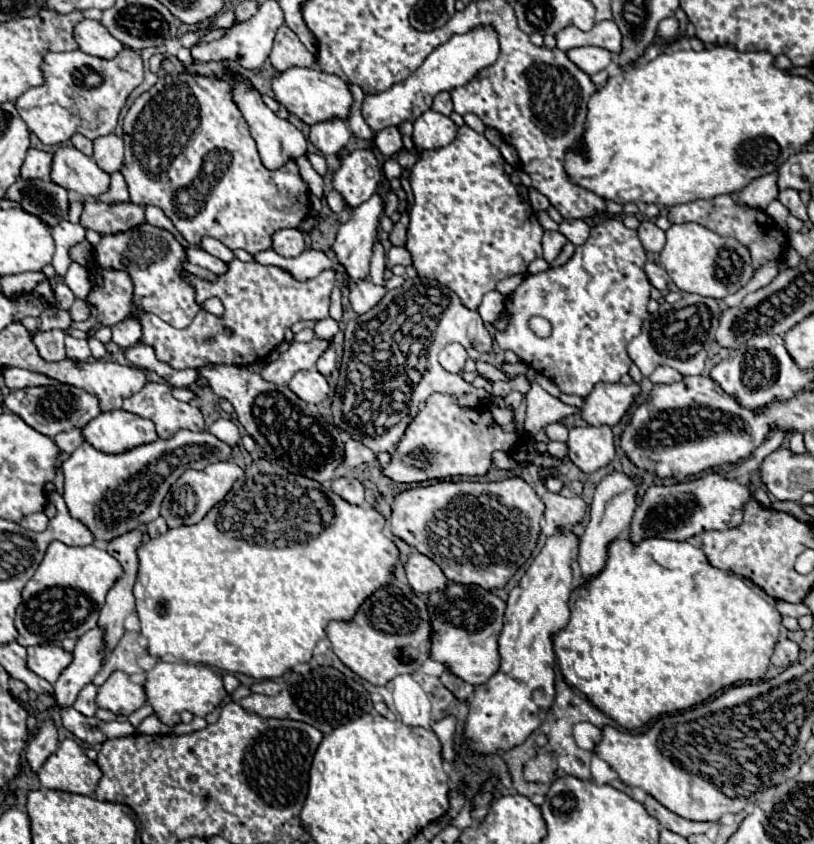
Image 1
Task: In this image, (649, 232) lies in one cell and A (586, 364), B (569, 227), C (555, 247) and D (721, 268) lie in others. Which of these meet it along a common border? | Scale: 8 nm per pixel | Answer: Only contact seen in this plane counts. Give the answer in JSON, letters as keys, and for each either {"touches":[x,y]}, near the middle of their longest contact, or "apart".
{"A":{"touches":[641,242]},"B":"apart","C":"apart","D":{"touches":[664,244]}}

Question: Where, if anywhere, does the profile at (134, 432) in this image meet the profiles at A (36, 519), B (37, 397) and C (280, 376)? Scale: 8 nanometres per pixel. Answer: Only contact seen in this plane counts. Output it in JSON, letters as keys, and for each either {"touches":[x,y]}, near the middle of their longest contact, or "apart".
{"A":"apart","B":{"touches":[90,420]},"C":"apart"}

